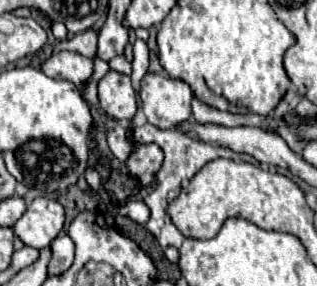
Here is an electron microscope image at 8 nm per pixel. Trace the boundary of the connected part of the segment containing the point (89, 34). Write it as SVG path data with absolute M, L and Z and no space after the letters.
M89 28L87 32L81 32L69 40L63 40L57 44L55 52L59 50L69 50L69 52L79 52L87 58L93 58L97 54L97 38L99 38L99 30Z

